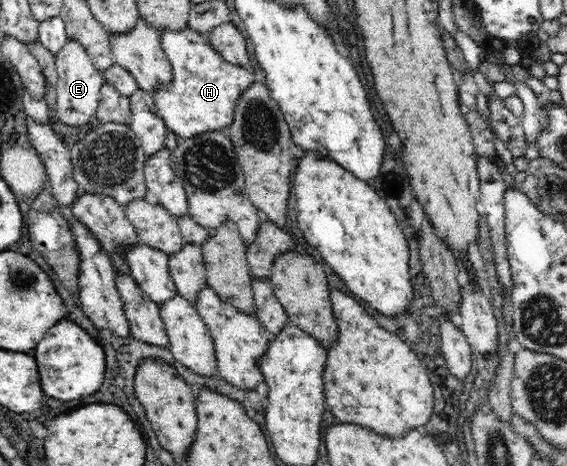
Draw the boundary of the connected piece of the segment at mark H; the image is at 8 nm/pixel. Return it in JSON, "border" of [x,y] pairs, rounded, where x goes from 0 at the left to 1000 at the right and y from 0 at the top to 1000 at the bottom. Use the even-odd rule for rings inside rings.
{"border":[[[333,54],[314,67],[291,62],[282,75],[284,99],[307,165],[296,182],[275,185],[268,208],[293,275],[303,279],[317,300],[376,281],[399,283],[411,262],[416,215],[450,176],[448,157],[397,131],[372,99],[369,79],[340,67]]]}

